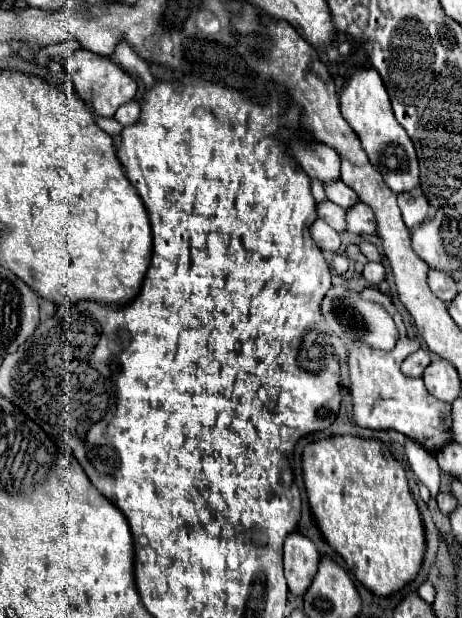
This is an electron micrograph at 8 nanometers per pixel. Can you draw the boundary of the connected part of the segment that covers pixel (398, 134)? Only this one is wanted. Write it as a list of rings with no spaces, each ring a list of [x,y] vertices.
[[[355,70],[351,74],[347,86],[343,88],[339,102],[341,102],[343,118],[349,122],[353,132],[359,136],[361,148],[367,152],[369,162],[381,170],[387,186],[395,194],[411,192],[413,188],[417,188],[419,186],[417,154],[415,154],[413,142],[411,142],[411,138],[407,138],[407,132],[403,130],[403,126],[399,126],[395,122],[389,94],[387,94],[379,74],[375,70]]]

